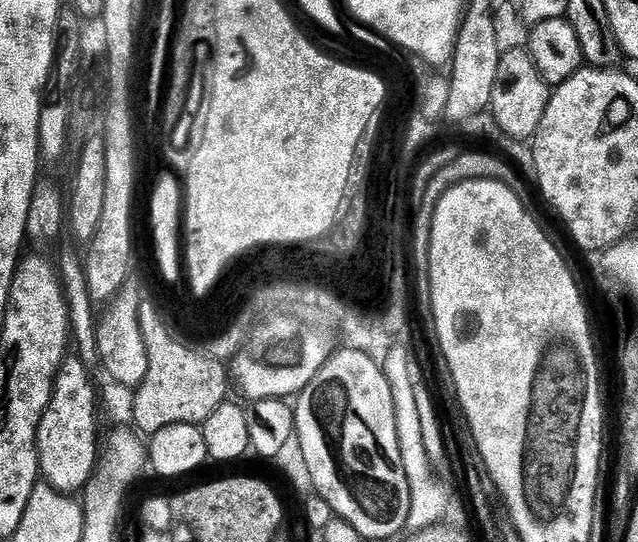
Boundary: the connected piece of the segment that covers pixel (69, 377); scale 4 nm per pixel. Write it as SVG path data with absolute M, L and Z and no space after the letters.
M76 356L64 359L56 375L52 399L38 428L36 447L40 453L40 473L43 481L63 494L75 495L83 491L96 470L98 442L92 439L92 429L98 423L98 397L91 373Z

